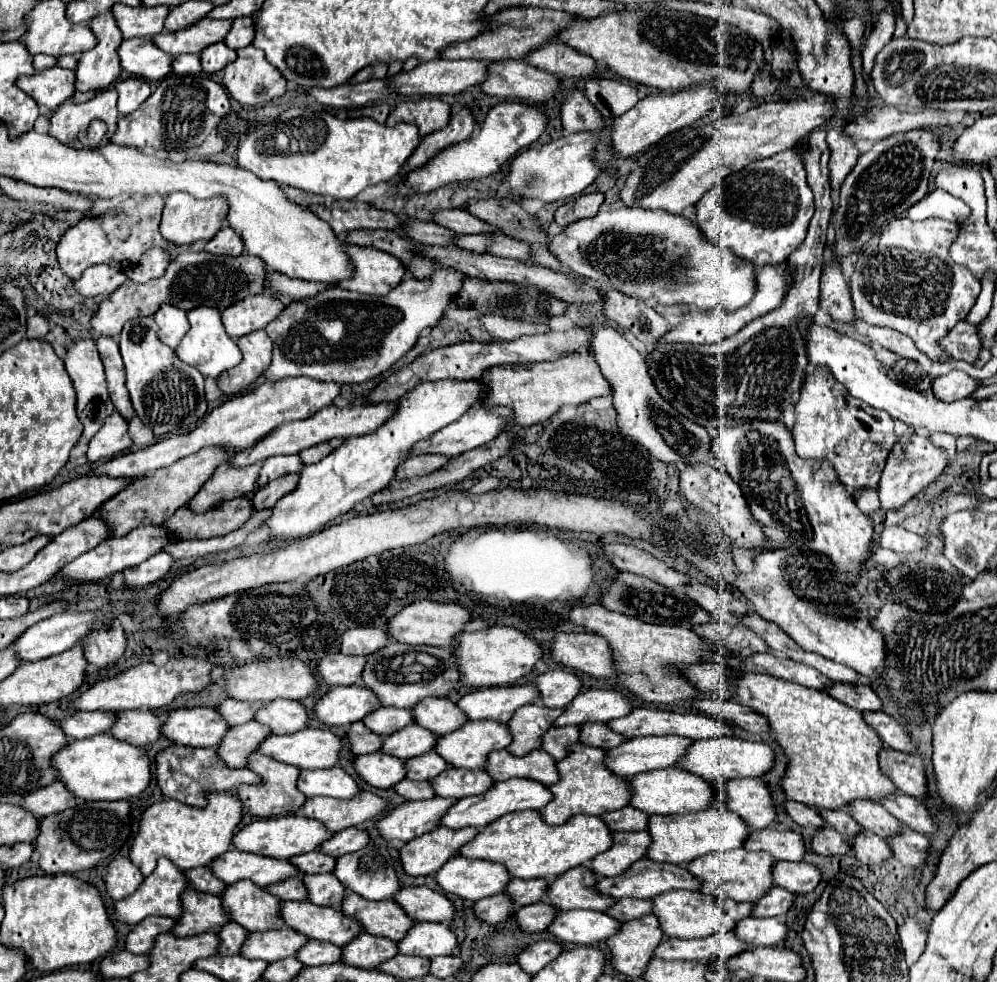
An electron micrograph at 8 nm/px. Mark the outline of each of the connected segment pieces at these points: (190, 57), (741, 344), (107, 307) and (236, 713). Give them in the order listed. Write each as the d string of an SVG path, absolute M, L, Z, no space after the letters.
M180 54L178 58L174 58L174 74L186 76L186 74L200 74L200 72L202 72L202 64L198 54Z
M818 128L812 130L806 136L806 146L802 148L802 160L806 166L806 178L808 186L814 192L814 202L816 202L816 212L812 216L808 236L790 254L790 268L794 284L790 284L790 290L786 292L786 298L782 306L762 318L756 318L754 322L746 324L738 334L722 340L720 344L710 344L710 346L688 346L688 344L660 344L648 358L648 370L650 376L654 378L654 384L658 392L686 418L692 422L704 426L708 432L714 432L720 426L736 426L742 424L744 420L756 420L756 418L780 418L784 408L790 404L792 390L800 390L802 380L806 376L806 344L804 336L798 330L798 324L808 318L812 322L814 312L818 310L818 298L820 298L820 276L822 276L822 264L824 264L824 248L826 248L826 238L828 238L828 226L830 226L830 214L834 208L832 202L832 186L830 186L830 176L828 176L828 160L830 160L830 148L826 142L826 130Z
M182 252L178 254L170 266L166 268L166 274L162 278L150 280L146 284L138 282L124 282L114 290L106 300L100 302L98 310L92 316L92 330L98 336L118 336L122 332L122 326L130 318L140 316L152 316L160 304L168 302L182 310L192 310L196 306L212 306L218 310L228 308L230 304L244 300L250 294L262 294L264 292L264 278L266 278L266 266L260 258L254 256L216 256L210 252Z
M224 700L216 706L216 710L232 724L246 724L254 720L254 714L258 712L258 708L262 708L262 702L242 702L242 700Z

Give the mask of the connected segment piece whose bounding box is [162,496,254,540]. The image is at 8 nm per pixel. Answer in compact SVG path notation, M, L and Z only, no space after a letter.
M236 498L224 502L220 508L208 512L192 512L188 506L178 508L162 526L170 530L178 540L194 540L194 538L214 538L226 536L232 530L238 530L254 512L250 506L250 498Z

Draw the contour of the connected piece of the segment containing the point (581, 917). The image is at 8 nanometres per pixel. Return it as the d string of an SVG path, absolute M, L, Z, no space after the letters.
M568 910L560 912L548 930L562 942L592 946L598 942L606 942L608 938L618 934L620 926L622 922L610 918L610 914L606 912Z

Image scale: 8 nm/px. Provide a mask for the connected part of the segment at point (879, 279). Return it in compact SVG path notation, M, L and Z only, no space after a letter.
M908 218L890 220L890 226L880 232L872 248L858 258L850 282L854 310L860 320L874 326L888 326L910 336L918 350L936 362L950 362L950 356L942 352L938 340L944 338L956 326L956 322L966 318L980 294L980 282L970 274L968 268L954 264L948 254L948 248L956 234L958 224L942 218L928 218L922 222L912 222Z

